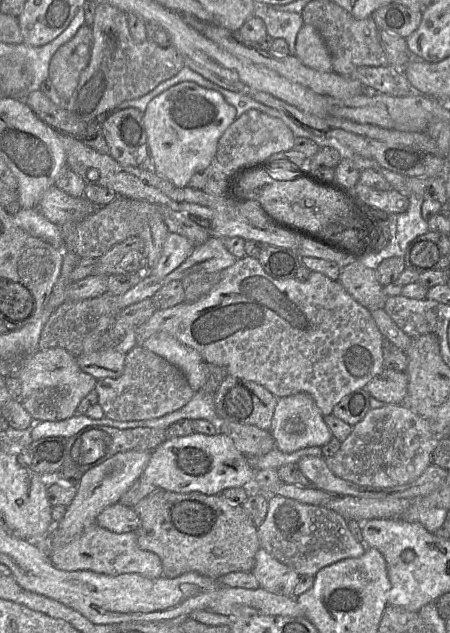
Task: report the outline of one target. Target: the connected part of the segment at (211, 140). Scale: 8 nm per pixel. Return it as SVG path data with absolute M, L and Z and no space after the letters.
M192 81L180 82L166 89L154 97L143 111L149 166L175 186L187 186L197 169L208 168L215 159L220 137L236 118L234 106L215 90Z

